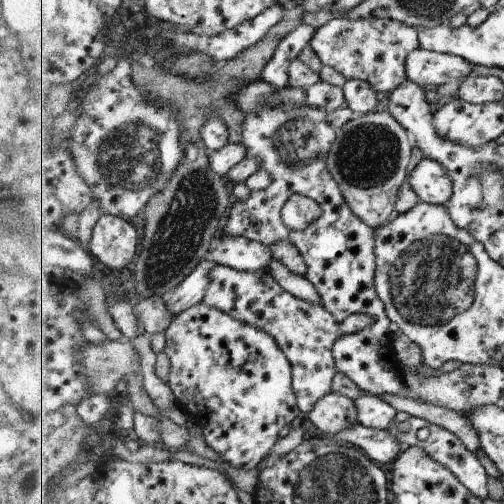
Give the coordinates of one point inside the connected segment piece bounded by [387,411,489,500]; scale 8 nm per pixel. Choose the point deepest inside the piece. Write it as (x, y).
(445, 447)

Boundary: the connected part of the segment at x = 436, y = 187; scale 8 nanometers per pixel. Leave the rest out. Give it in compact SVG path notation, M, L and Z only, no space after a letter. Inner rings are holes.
M424 158L416 169L411 169L409 180L421 201L447 205L454 195L454 180L442 162Z

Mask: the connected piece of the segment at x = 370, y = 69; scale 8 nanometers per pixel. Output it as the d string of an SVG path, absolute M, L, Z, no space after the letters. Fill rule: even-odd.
M343 17L342 19L333 19L325 26L315 30L310 40L310 45L319 55L324 65L336 68L348 80L355 79L370 82L370 85L379 94L388 95L408 79L406 60L411 52L420 47L418 31L418 28L407 26L407 24L391 19L359 18L351 20L349 17Z

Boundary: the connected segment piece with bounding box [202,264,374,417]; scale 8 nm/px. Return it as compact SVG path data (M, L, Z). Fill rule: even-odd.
M217 264L211 272L211 282L202 302L275 338L279 348L283 349L290 360L294 391L304 417L314 410L319 400L333 392L334 379L338 376L334 344L345 335L365 330L374 322L373 317L359 313L342 321L337 320L321 303L313 304L287 292L269 269L263 272L241 272Z

